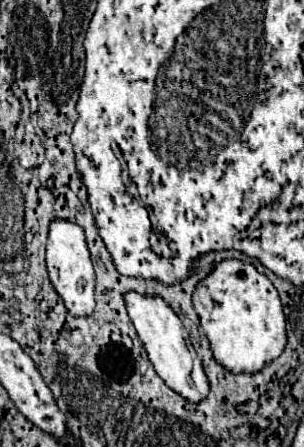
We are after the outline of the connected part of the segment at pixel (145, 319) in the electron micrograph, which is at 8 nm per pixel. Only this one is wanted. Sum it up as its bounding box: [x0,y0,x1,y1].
[125,292,209,404]

